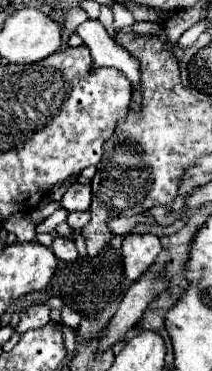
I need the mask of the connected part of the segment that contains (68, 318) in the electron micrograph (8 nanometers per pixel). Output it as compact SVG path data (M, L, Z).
M62 307L62 323L72 327L72 329L78 329L80 325L80 315L76 311L72 311L70 307Z

